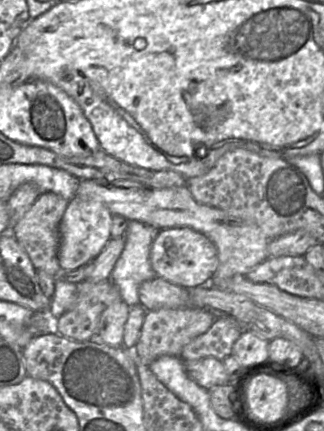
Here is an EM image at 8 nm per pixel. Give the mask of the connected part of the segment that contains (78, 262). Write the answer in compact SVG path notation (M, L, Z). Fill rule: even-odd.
M76 195L70 202L59 225L58 260L62 272L73 271L94 260L111 239L113 215L101 202Z

